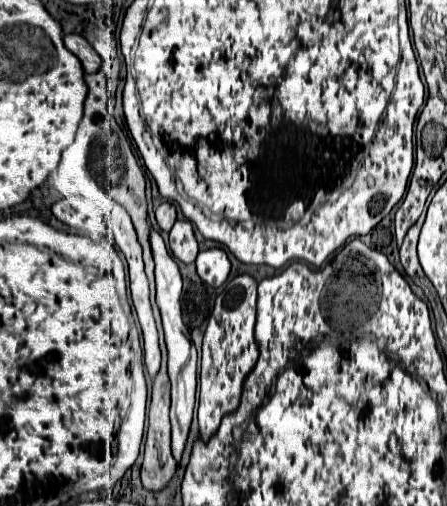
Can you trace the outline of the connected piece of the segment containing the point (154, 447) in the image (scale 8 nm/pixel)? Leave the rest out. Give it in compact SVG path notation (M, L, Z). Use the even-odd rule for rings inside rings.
M153 260L153 282L149 282L150 300L153 310L153 315L159 333L159 346L161 350L161 366L157 376L153 378L153 388L151 388L151 404L149 404L149 426L147 426L147 440L145 440L145 460L141 466L141 482L147 490L161 490L167 486L167 482L171 480L171 476L175 474L177 462L173 460L171 454L171 426L169 426L169 400L170 395L170 380L167 373L167 349L165 344L162 321L158 306L156 304L156 287L154 276L154 260Z

